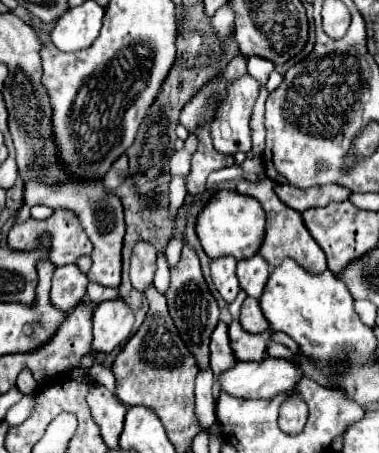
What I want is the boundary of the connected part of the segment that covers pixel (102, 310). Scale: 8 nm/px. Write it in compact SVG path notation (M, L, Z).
M124 300L100 302L94 310L94 346L104 352L112 352L128 340L134 324L134 312Z

